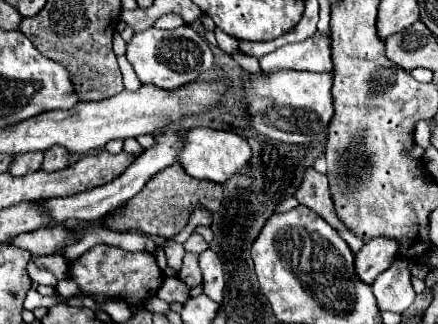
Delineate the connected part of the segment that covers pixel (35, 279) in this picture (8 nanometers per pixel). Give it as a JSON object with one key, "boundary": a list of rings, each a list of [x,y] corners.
{"boundary":[[[32,256],[27,265],[27,271],[32,282],[38,285],[56,287],[58,280],[50,271],[38,269],[34,263],[35,258],[35,256]]]}

